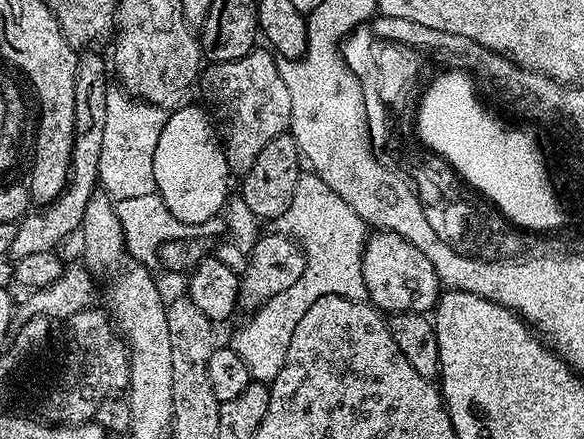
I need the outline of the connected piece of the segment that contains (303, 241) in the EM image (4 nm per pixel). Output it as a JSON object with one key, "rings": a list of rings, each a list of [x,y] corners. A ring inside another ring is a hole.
{"rings":[[[313,172],[301,175],[295,184],[291,203],[277,219],[277,229],[287,238],[294,239],[306,254],[304,276],[284,292],[272,296],[234,334],[232,345],[236,356],[244,360],[251,379],[272,383],[284,368],[284,356],[288,356],[288,343],[296,324],[300,324],[304,312],[320,300],[320,296],[344,296],[357,302],[367,301],[362,253],[366,250],[368,227],[366,221],[340,198]]]}

